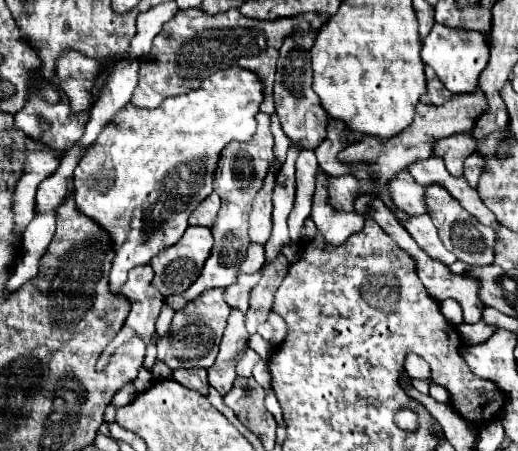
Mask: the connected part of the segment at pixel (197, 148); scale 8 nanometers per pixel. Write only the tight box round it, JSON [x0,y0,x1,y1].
[75,67,263,291]

